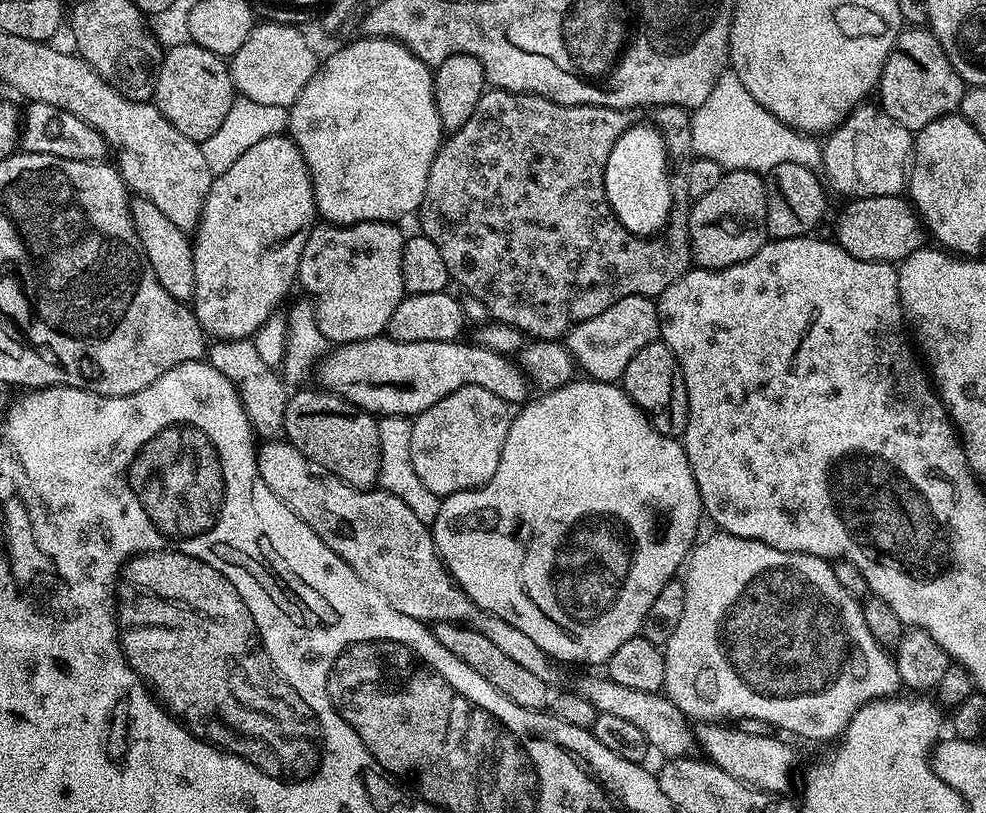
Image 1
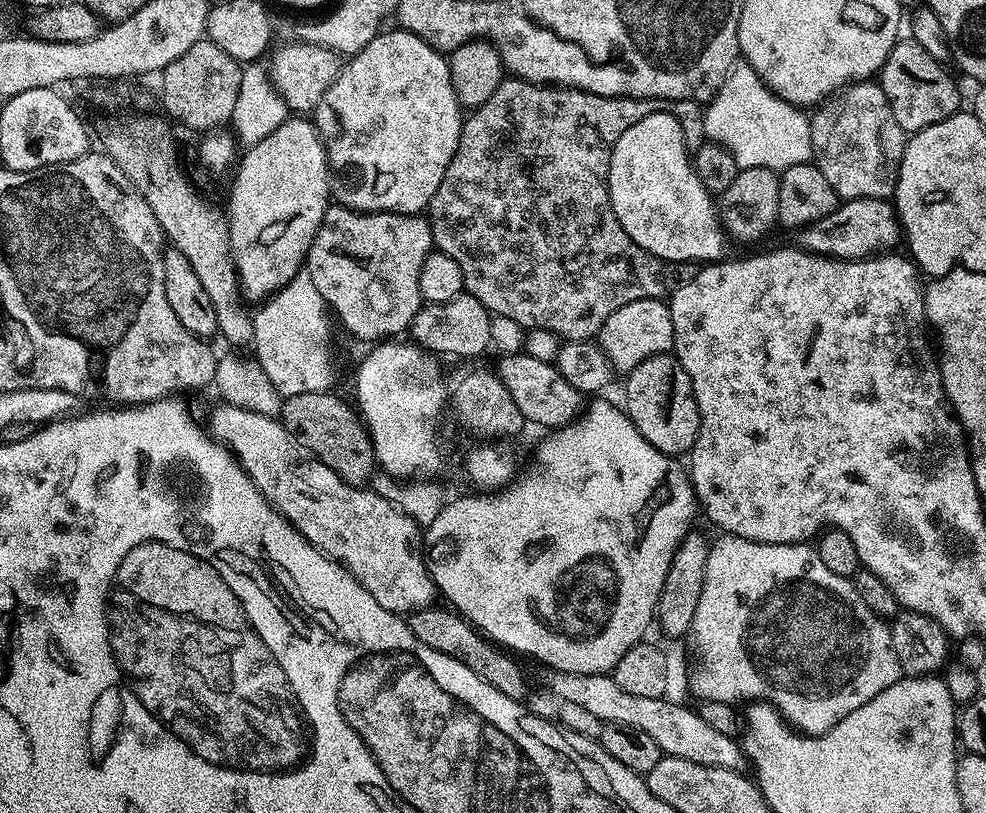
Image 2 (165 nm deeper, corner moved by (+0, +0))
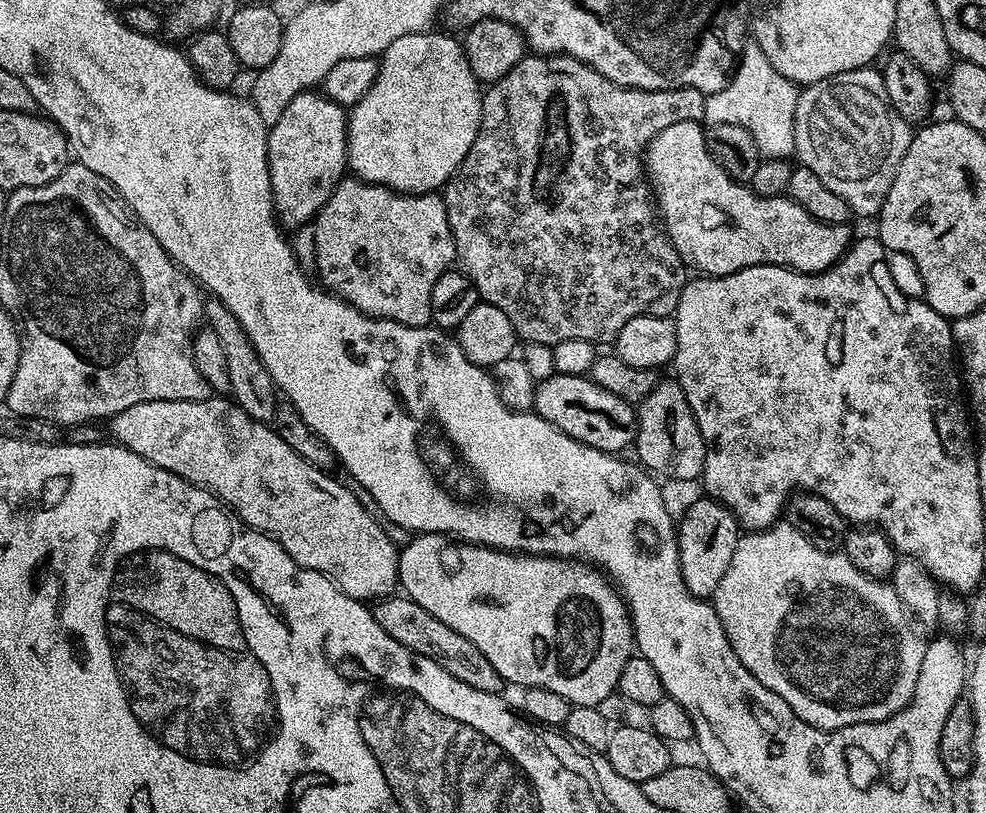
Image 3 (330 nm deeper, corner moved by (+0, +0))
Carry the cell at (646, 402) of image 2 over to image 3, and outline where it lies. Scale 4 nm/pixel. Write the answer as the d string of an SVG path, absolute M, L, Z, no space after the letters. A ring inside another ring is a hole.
M672 378L661 379L638 406L636 423L634 449L640 455L639 463L649 473L669 476L672 480L699 481L703 477L706 446L680 383Z

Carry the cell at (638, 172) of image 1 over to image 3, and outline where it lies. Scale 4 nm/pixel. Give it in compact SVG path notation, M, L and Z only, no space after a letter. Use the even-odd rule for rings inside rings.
M694 120L690 122L674 122L674 126L666 126L666 130L662 130L662 134L655 136L648 144L646 149L646 175L654 193L658 219L664 232L668 235L668 241L672 243L674 250L684 259L685 265L689 269L697 268L695 270L697 273L706 276L734 274L738 270L758 266L759 264L779 264L781 268L794 268L797 272L825 272L828 267L843 257L854 240L854 235L852 236L851 227L848 224L827 224L810 214L806 214L806 210L802 210L802 206L795 204L787 195L759 196L757 192L752 191L747 183L737 182L734 178L730 178L730 174L726 174L726 170L722 170L720 163L708 153L708 147L704 141L704 128Z

